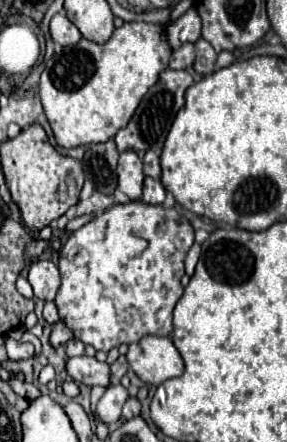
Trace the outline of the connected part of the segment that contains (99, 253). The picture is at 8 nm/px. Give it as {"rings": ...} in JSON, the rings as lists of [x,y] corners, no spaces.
{"rings":[[[143,201],[113,205],[103,215],[73,231],[59,253],[61,287],[55,305],[61,321],[75,333],[75,339],[105,353],[121,343],[135,343],[145,335],[167,337],[173,331],[173,307],[183,295],[183,261],[193,245],[193,233],[191,223],[177,209],[147,205]]]}

